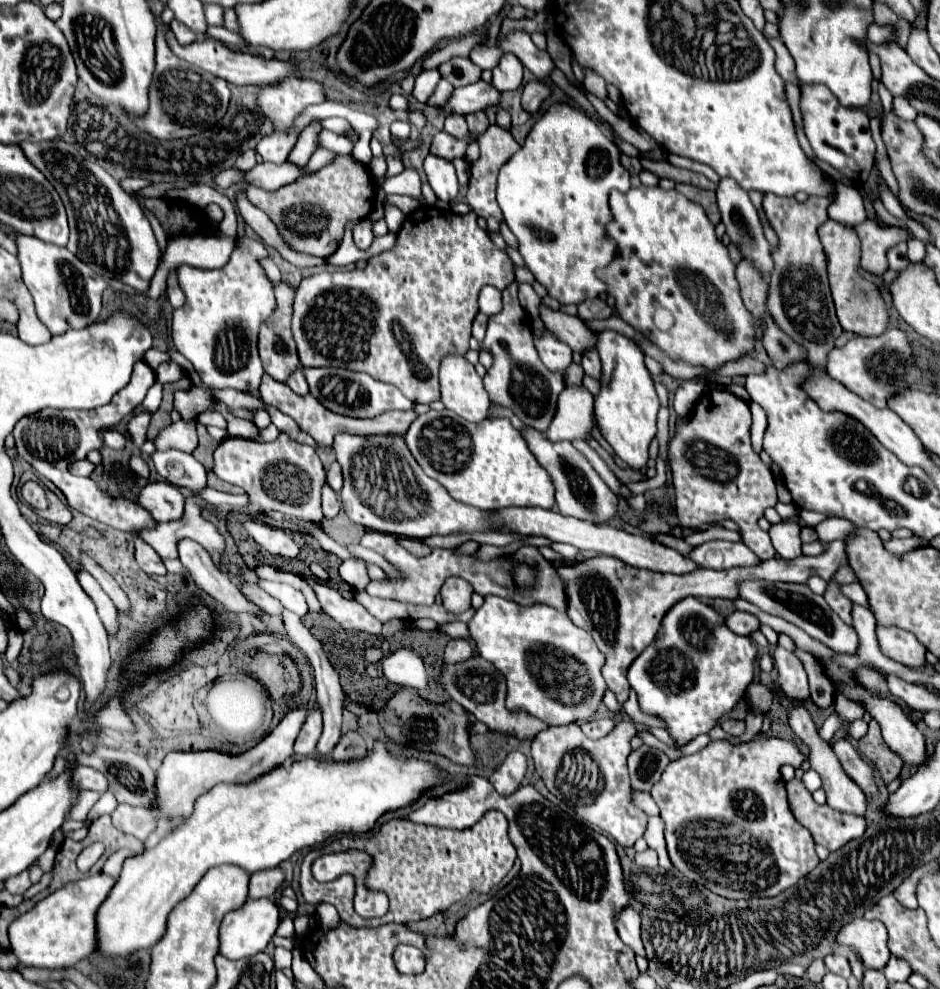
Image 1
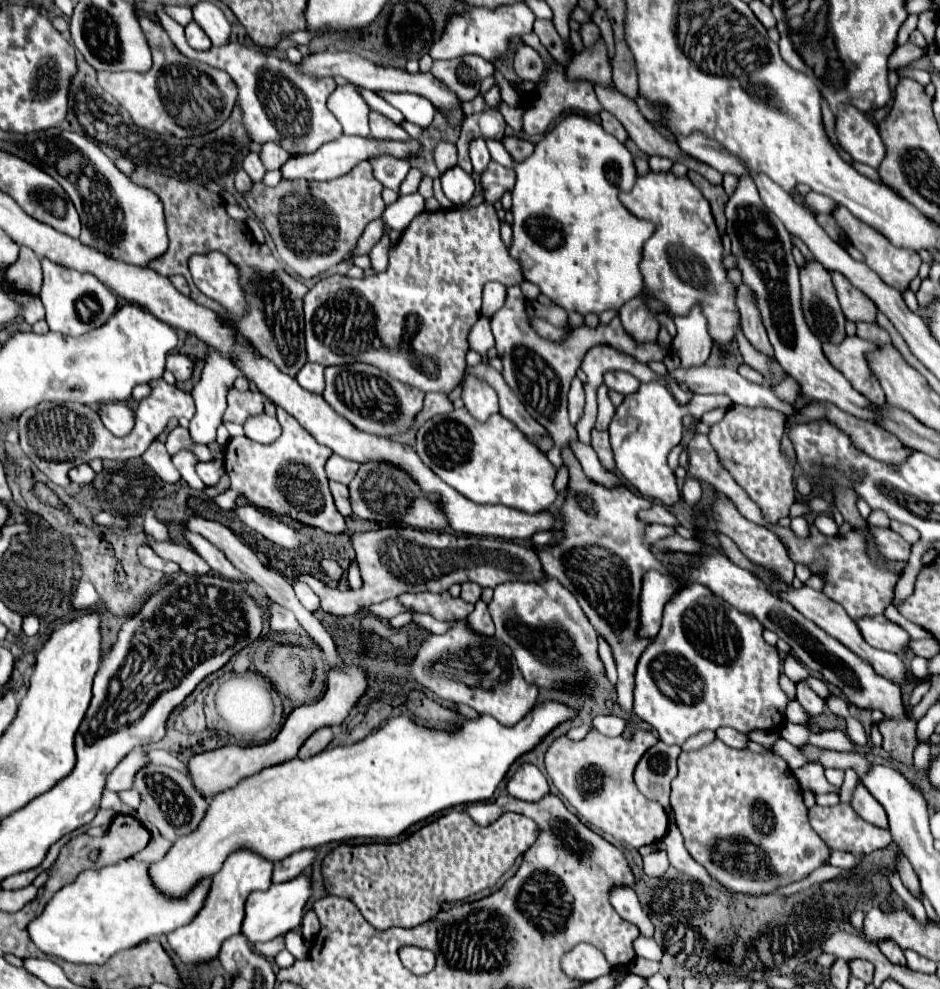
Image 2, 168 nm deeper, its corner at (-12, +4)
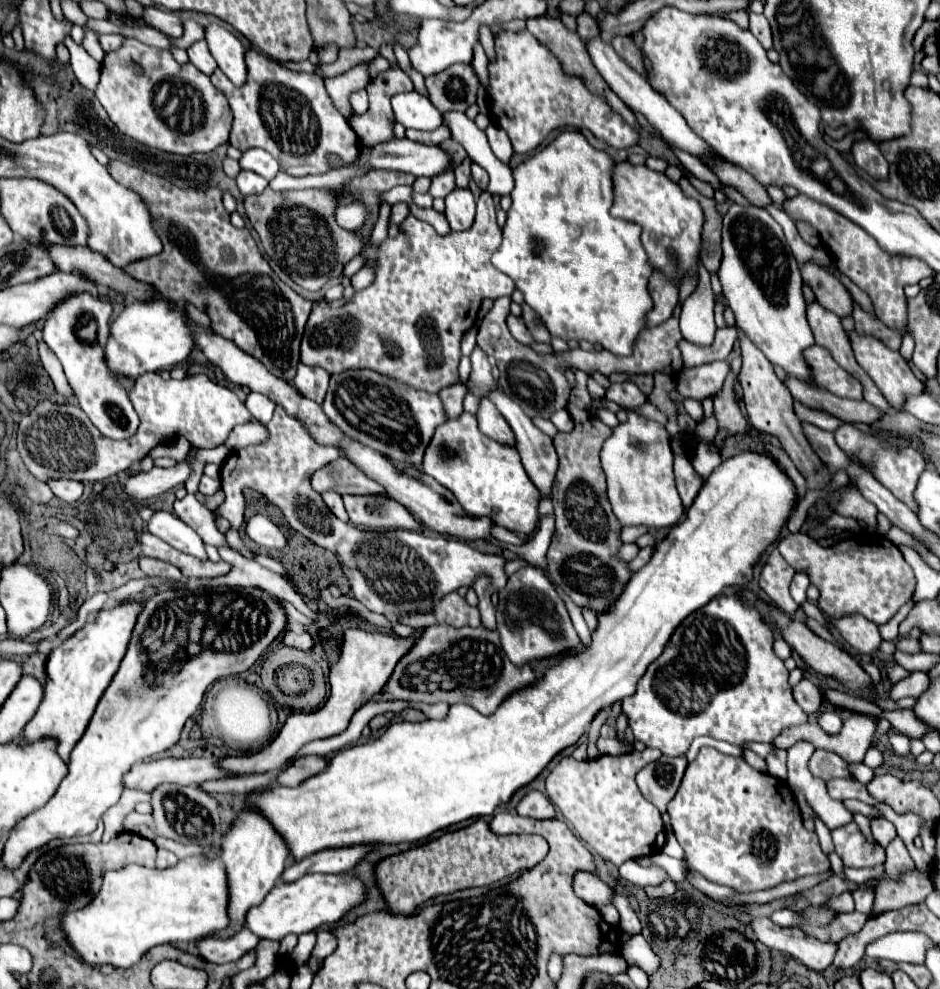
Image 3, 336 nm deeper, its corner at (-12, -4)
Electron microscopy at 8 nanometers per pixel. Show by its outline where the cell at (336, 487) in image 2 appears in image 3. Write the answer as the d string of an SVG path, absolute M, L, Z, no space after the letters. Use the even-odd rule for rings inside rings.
M328 491L328 493L322 493L322 499L326 503L326 507L340 519L340 521L348 521L348 515L346 515L346 509L344 509L344 503L342 503L342 497L334 491Z

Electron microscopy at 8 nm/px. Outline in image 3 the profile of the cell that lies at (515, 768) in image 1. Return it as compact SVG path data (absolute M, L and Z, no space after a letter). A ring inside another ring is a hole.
M530 791L516 807L518 815L530 817L530 819L554 819L556 811L548 797L544 797L540 791Z

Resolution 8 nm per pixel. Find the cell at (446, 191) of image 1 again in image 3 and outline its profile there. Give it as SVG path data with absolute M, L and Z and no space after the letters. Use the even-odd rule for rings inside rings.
M454 189L446 197L446 219L452 231L466 231L474 223L476 201L470 189Z

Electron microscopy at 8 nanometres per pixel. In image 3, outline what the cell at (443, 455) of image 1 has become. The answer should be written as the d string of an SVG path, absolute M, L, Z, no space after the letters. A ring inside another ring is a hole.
M464 411L460 417L448 419L444 425L440 425L436 429L436 433L426 449L422 471L426 475L434 477L446 489L450 489L468 515L490 517L496 525L500 525L508 531L514 531L514 533L524 533L524 535L530 535L538 525L538 493L536 493L536 487L532 485L532 481L528 481L528 475L522 467L518 451L486 437L478 429L476 415L472 415L472 413Z

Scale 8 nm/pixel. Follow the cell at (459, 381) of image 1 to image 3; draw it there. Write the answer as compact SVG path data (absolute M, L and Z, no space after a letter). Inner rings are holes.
M482 399L476 417L478 417L480 431L484 435L492 437L494 441L500 441L502 445L516 447L516 437L514 437L512 429L508 429L508 423L504 421L504 417L500 417L500 413L496 413L496 407L492 405L492 401Z

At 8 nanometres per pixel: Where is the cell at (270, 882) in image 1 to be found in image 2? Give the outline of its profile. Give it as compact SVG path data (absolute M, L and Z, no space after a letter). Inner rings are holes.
M304 849L298 853L292 853L290 857L274 863L274 871L272 871L272 883L284 883L290 881L294 877L298 877L316 857L316 851L312 849Z

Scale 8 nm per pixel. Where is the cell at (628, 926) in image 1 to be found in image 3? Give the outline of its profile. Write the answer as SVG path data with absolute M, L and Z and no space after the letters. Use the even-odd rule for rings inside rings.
M576 871L574 873L574 893L586 903L590 903L592 907L602 907L610 903L612 887L588 871Z

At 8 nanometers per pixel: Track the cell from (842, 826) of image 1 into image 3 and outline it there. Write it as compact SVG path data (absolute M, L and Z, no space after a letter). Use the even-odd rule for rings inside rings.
M854 821L832 831L832 841L838 857L846 867L860 869L860 867L876 867L878 863L884 863L884 849L880 845L868 843Z

